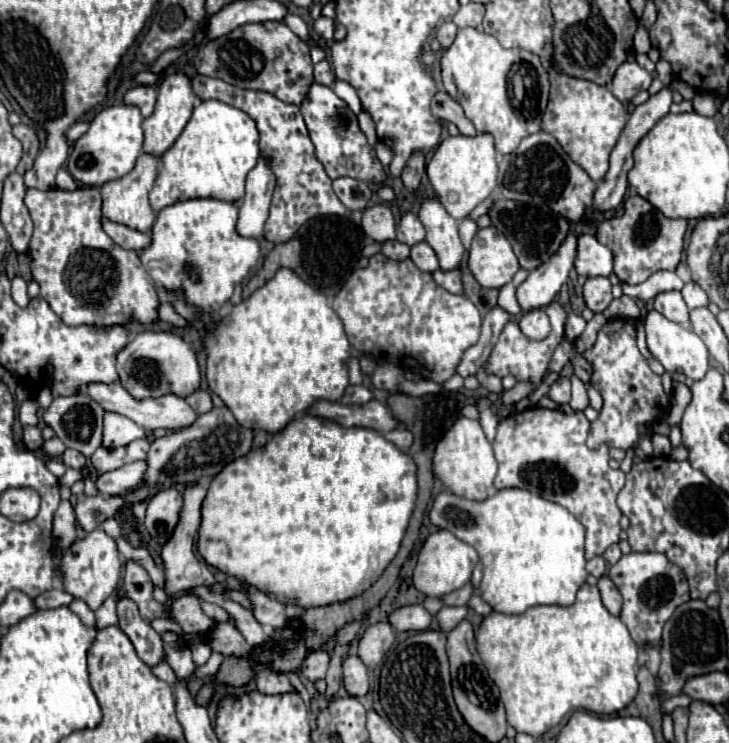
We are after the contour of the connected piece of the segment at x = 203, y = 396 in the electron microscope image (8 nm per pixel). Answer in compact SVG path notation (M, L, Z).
M196 390L192 392L190 396L186 396L186 402L198 412L198 414L204 414L204 412L210 412L212 410L212 400L210 400L210 394L206 390Z

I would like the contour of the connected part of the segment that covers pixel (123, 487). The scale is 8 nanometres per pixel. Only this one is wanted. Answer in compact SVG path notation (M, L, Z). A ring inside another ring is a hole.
M134 462L134 464L126 464L118 470L112 470L112 472L104 472L94 482L96 490L104 496L122 494L130 488L140 486L144 470L146 470L146 462Z

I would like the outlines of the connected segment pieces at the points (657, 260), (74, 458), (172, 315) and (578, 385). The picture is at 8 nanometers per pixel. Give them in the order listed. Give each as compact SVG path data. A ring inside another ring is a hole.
M634 194L624 202L624 214L604 220L598 226L596 238L614 252L614 274L626 284L640 284L660 270L674 272L682 260L686 220L670 220L656 210L648 200Z
M68 448L68 450L62 454L62 462L64 462L66 468L82 468L82 466L86 464L86 458L84 458L80 452Z
M160 304L160 306L158 306L158 318L164 320L164 322L168 322L168 324L172 324L172 326L186 326L186 320L182 320L182 318L174 312L174 308L172 308L170 304Z
M572 376L570 380L572 380L572 400L570 400L572 410L584 410L584 408L588 408L586 386L576 376Z

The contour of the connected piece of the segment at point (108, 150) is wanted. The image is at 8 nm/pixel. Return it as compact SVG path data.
M116 104L104 108L92 122L88 132L74 144L68 156L68 170L76 182L84 186L102 186L104 182L122 178L130 168L134 168L136 158L142 154L142 114L138 106Z

